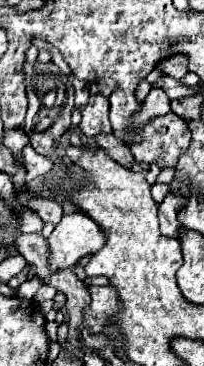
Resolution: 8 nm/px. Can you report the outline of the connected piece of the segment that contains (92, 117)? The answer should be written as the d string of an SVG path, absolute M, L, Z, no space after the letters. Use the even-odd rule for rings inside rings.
M91 95L87 107L83 109L83 119L79 127L87 137L95 137L99 133L111 133L109 99L105 95Z

